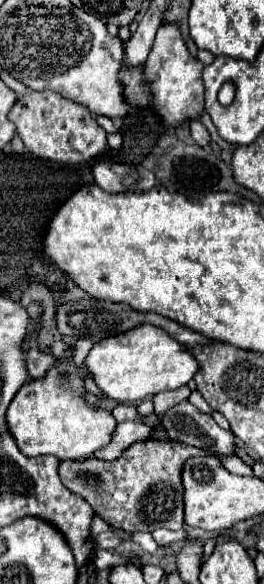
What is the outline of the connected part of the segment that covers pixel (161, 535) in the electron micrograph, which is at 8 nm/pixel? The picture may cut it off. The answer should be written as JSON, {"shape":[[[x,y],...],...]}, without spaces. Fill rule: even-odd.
{"shape":[[[157,529],[153,531],[153,537],[155,541],[163,547],[163,545],[169,545],[169,543],[175,543],[175,541],[189,541],[189,533],[185,529],[179,529],[179,531],[171,531],[171,529]]]}

